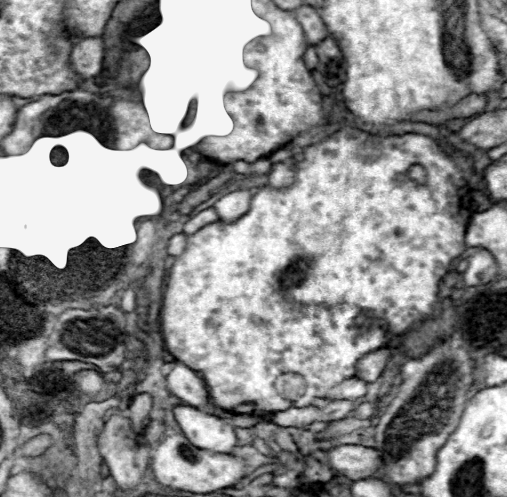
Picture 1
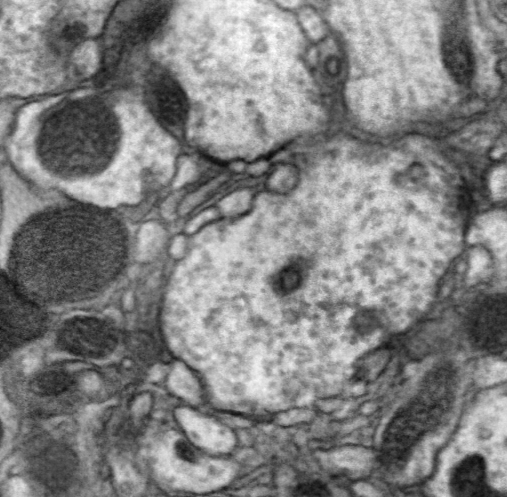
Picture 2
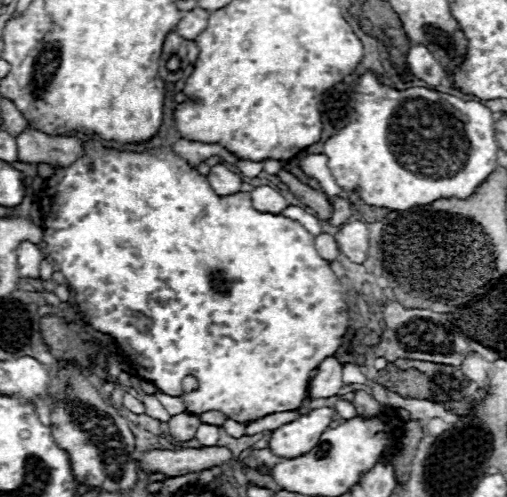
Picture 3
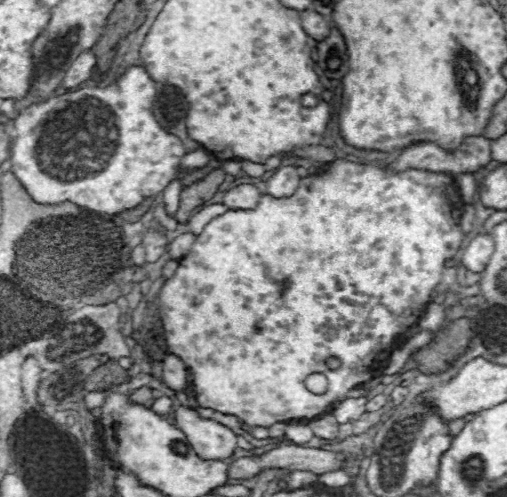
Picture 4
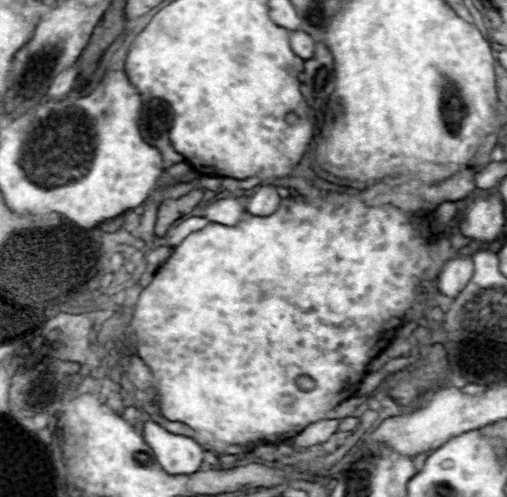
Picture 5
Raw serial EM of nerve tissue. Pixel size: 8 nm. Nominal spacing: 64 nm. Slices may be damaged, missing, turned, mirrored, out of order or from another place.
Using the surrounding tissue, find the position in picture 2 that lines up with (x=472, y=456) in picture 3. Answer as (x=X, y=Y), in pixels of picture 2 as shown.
(x=34, y=456)

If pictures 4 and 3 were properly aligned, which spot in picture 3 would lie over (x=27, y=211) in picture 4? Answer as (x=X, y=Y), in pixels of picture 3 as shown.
(x=479, y=211)

